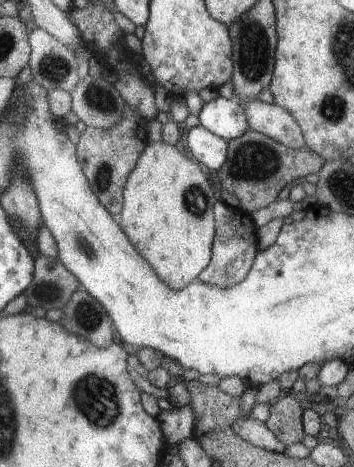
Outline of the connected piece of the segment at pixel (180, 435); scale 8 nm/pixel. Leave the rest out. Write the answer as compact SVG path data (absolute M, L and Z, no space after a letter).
M188 405L160 411L155 418L167 447L174 448L182 439L193 438L193 412Z

